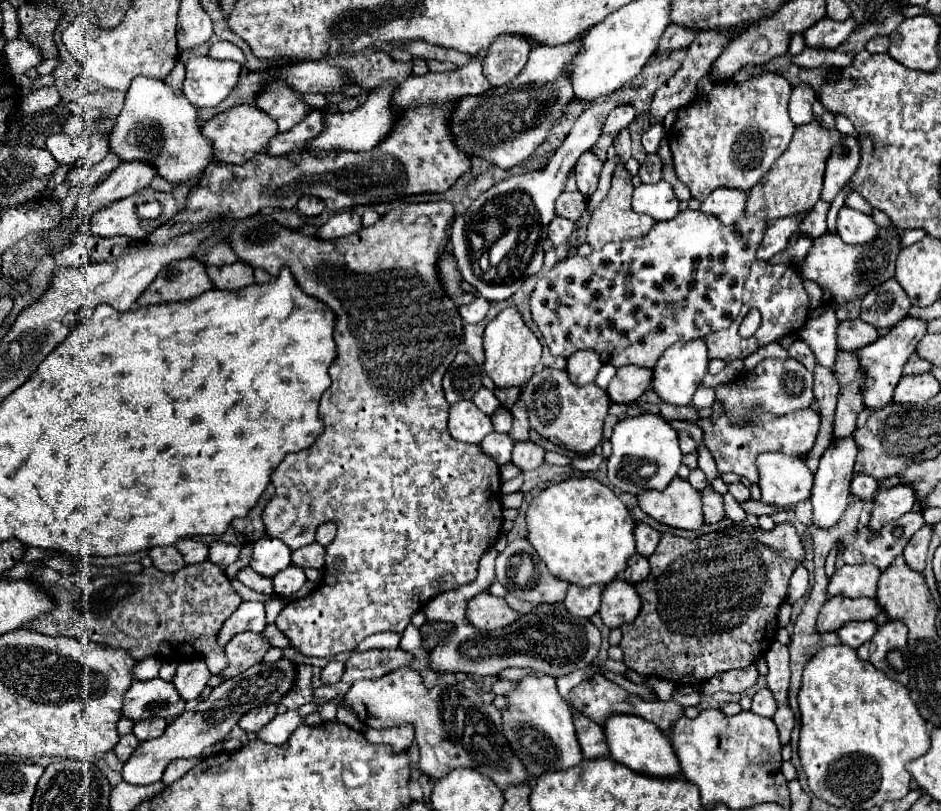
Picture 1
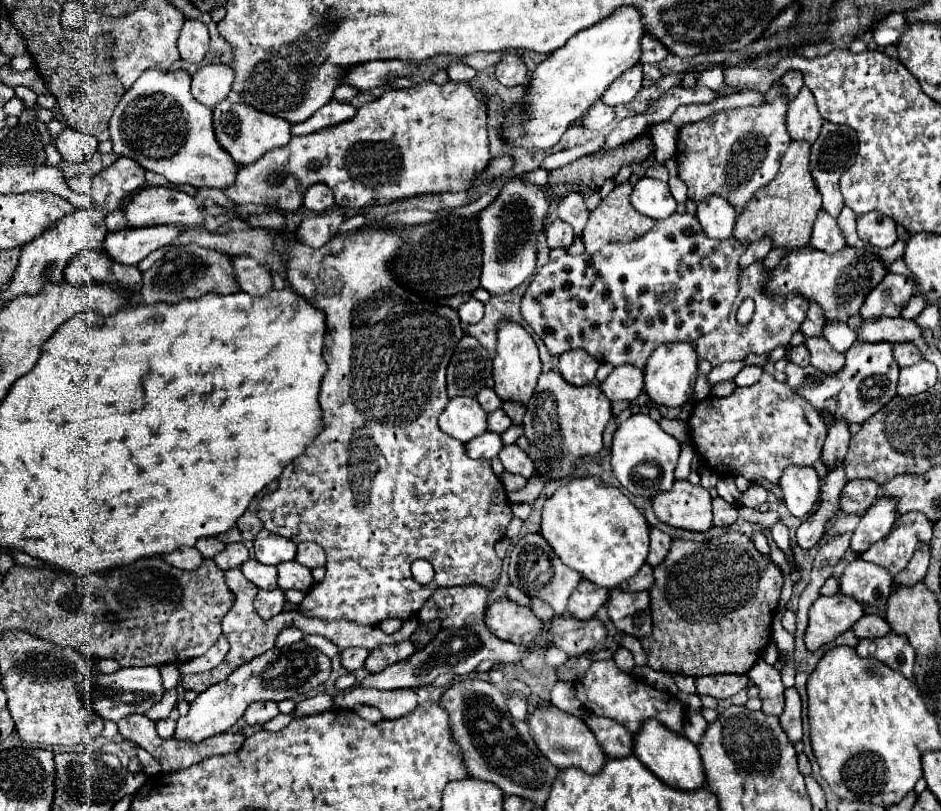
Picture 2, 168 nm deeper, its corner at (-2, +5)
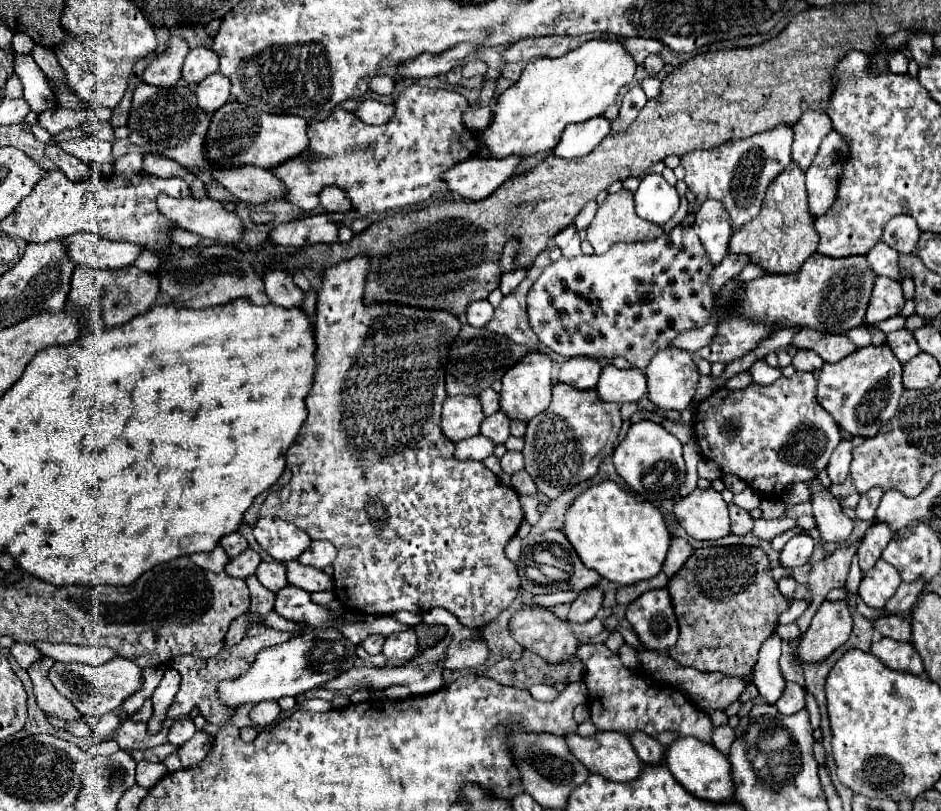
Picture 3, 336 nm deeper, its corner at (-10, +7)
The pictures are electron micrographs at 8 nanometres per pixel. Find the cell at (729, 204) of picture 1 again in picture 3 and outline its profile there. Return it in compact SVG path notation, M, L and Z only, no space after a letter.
M706 199L704 205L700 205L700 209L696 211L696 219L692 227L696 229L700 243L706 249L708 263L718 265L728 253L728 241L732 237L732 229L730 229L728 213L724 213L724 205Z

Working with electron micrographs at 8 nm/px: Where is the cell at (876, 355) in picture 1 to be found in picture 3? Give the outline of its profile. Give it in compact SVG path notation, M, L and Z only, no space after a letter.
M862 347L842 361L830 365L824 363L818 377L818 401L832 415L840 429L852 437L876 437L886 421L896 413L898 399L904 393L902 385L902 363L886 347Z

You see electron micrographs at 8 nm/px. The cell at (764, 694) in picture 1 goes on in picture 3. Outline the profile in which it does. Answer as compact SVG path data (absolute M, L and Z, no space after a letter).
M786 683L782 697L776 701L776 707L782 715L794 715L796 711L804 709L806 705L806 691L798 683Z

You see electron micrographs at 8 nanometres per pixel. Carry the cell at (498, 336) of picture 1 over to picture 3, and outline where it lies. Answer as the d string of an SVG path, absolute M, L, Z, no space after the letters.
M530 353L522 357L508 373L502 377L502 391L500 391L500 411L504 411L510 419L518 419L528 423L538 413L546 411L552 397L552 359L544 353Z

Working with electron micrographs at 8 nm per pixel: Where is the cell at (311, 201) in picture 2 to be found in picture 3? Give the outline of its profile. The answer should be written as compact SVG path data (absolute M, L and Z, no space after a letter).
M326 187L320 193L320 205L326 209L326 213L348 213L348 211L352 211L352 203L350 203L348 195L336 187Z

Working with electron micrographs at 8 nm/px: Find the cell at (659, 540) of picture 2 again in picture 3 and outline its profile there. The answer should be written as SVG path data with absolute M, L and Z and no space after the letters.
M674 537L662 571L664 571L668 577L674 577L674 575L682 569L682 565L688 561L690 555L692 555L692 547L688 545L688 541L686 541L686 539L680 539L680 537Z

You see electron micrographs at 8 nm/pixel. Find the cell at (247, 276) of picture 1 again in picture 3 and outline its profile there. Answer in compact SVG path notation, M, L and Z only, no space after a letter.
M270 269L264 273L264 285L266 285L266 295L274 305L280 307L302 307L304 303L304 291L294 285L292 277L280 269Z

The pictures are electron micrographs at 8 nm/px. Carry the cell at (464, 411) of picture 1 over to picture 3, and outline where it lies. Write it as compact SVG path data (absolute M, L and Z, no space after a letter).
M456 395L456 397L448 397L442 405L440 429L452 443L478 435L480 421L484 421L484 413L476 397Z

